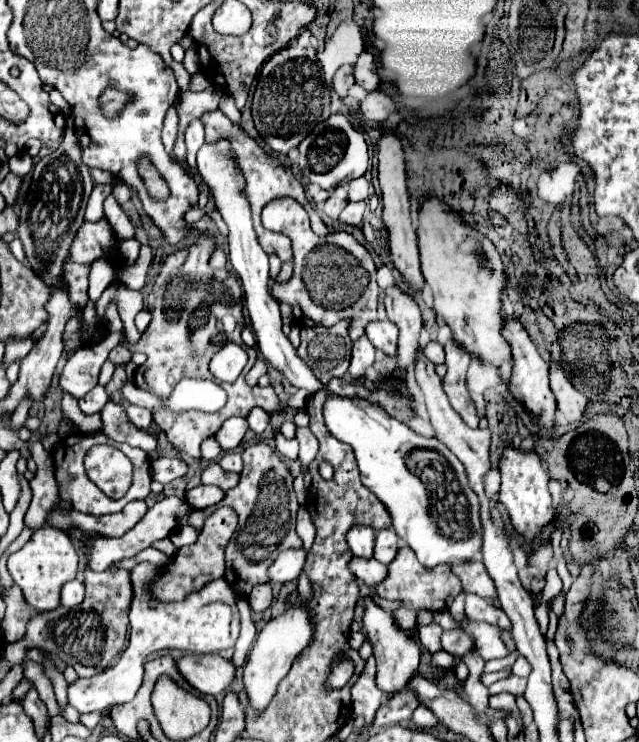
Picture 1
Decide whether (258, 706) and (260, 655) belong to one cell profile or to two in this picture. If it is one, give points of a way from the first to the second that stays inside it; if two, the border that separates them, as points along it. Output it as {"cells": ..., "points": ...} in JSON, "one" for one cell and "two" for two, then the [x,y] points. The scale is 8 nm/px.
{"cells":"one","points":[[260,681]]}

